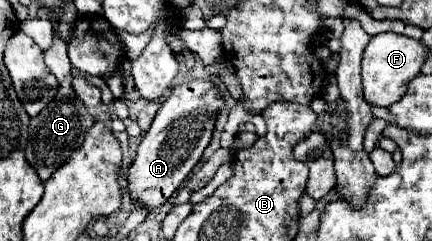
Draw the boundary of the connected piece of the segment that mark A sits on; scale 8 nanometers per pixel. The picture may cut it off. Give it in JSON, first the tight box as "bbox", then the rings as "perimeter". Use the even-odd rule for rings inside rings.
{"bbox":[127,79,223,209],"perimeter":[[[193,79],[173,87],[169,99],[161,105],[149,131],[145,133],[127,171],[127,189],[137,203],[157,209],[171,197],[171,193],[187,179],[211,143],[215,119],[223,109],[223,91],[213,81]]]}

